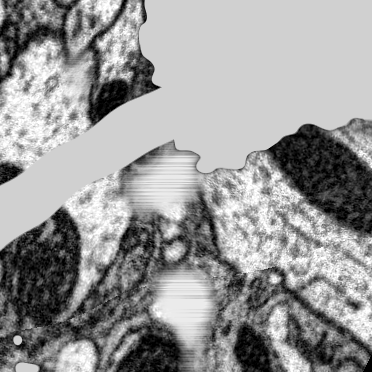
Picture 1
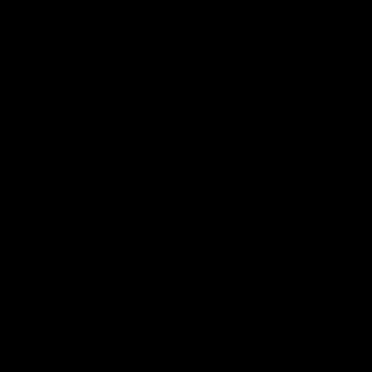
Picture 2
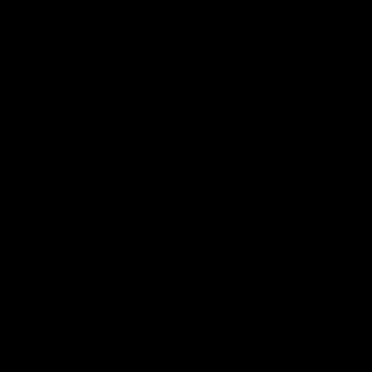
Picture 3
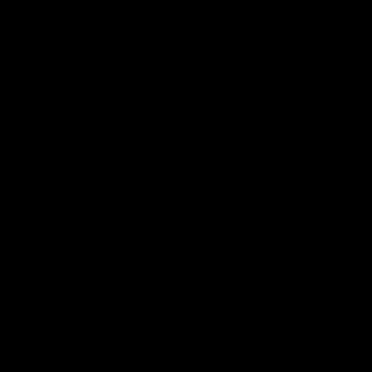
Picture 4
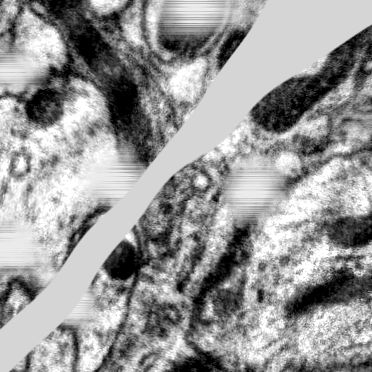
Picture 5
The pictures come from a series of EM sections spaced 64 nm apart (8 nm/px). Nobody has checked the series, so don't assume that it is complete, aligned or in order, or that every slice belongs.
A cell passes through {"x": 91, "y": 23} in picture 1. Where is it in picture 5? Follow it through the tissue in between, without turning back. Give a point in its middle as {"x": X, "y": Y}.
{"x": 50, "y": 349}

